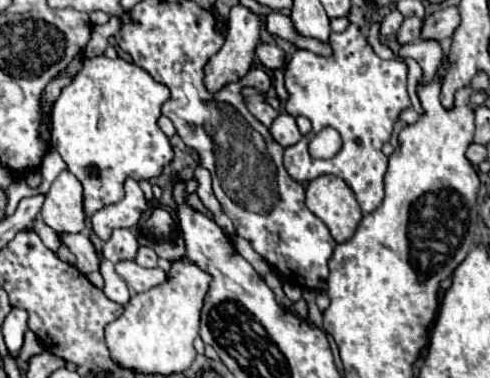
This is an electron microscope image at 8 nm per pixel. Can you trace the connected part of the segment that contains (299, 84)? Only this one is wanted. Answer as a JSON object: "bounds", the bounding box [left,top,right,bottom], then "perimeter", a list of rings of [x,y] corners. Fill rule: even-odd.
{"bounds":[284,24,412,214],"perimeter":[[[354,24],[342,34],[332,32],[330,46],[334,48],[330,58],[322,58],[308,50],[296,50],[286,66],[286,88],[290,92],[286,110],[294,116],[306,116],[312,122],[312,130],[298,144],[286,148],[284,166],[296,182],[310,182],[324,174],[342,178],[354,192],[362,212],[370,214],[384,198],[382,178],[388,158],[382,154],[382,144],[390,140],[400,112],[412,106],[406,92],[408,66],[402,60],[378,58]],[[326,126],[334,126],[340,132],[344,146],[330,160],[314,160],[308,154],[308,142]]]}

